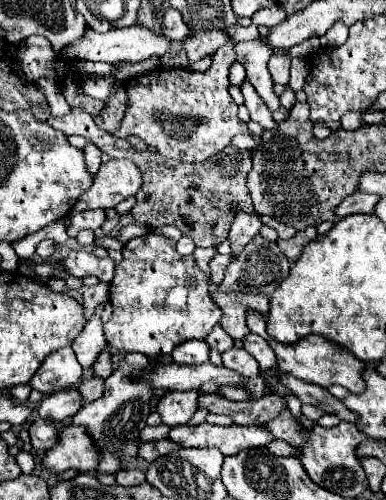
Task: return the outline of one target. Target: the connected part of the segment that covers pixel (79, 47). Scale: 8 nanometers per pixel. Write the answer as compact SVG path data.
M134 24L130 28L108 30L106 34L98 34L98 32L88 28L82 40L78 40L70 48L66 48L66 54L68 56L84 56L84 60L92 60L92 62L116 64L116 62L142 62L142 60L148 60L152 56L162 58L168 50L170 50L170 40L166 40L164 36L160 36L156 32L150 32L142 24Z

